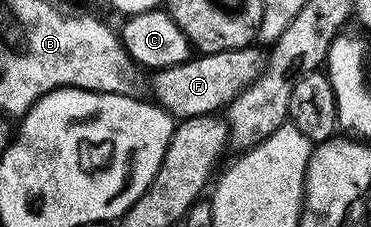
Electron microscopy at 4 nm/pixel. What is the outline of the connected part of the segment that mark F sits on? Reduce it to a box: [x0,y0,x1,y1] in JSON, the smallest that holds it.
[152,44,266,119]

